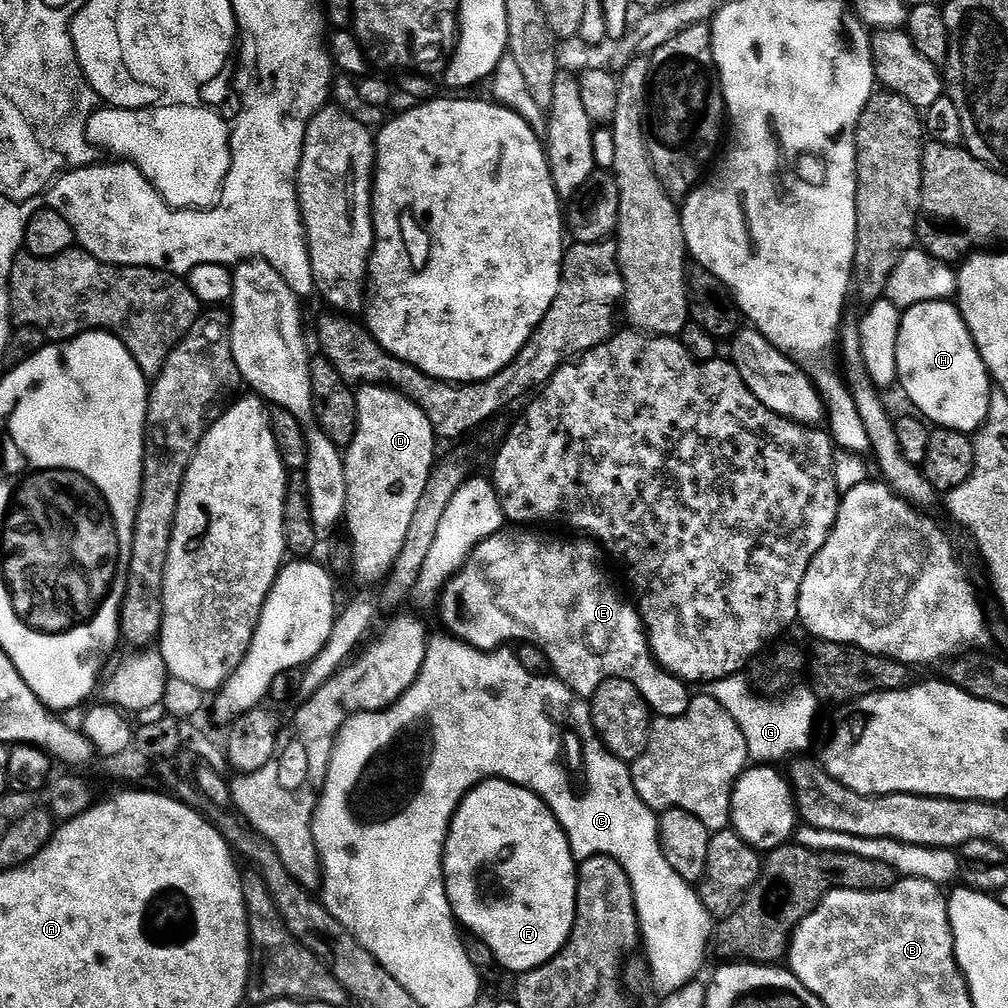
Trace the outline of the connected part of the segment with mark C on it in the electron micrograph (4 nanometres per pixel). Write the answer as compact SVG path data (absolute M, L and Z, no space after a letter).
M516 754L508 756L508 760L500 760L504 768L512 768L512 776L508 778L522 782L523 788L538 793L550 806L567 834L572 855L577 861L608 856L626 870L635 894L642 946L646 948L652 982L661 996L669 996L700 976L710 940L713 941L716 934L716 921L708 904L699 898L697 889L670 866L663 854L659 817L642 802L633 786L629 765L621 759L613 759L611 763L612 768L601 777L593 777L592 792L580 797L570 794L564 780L554 778L556 774L562 776L560 770L516 770Z

